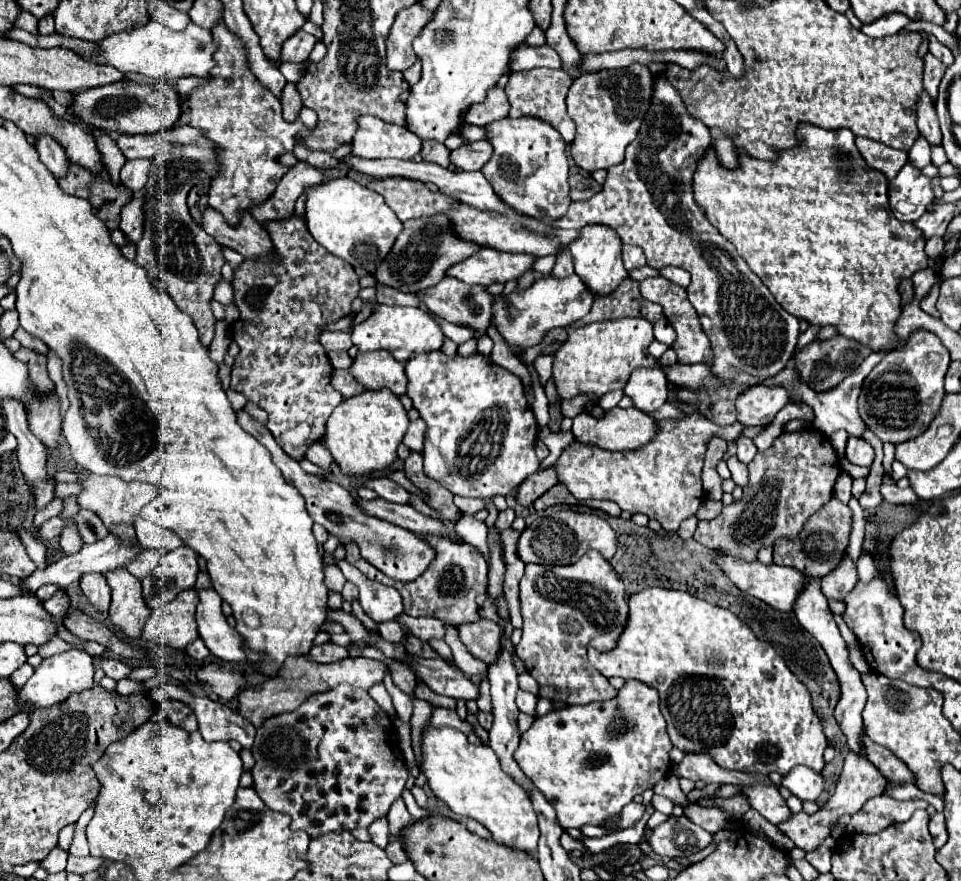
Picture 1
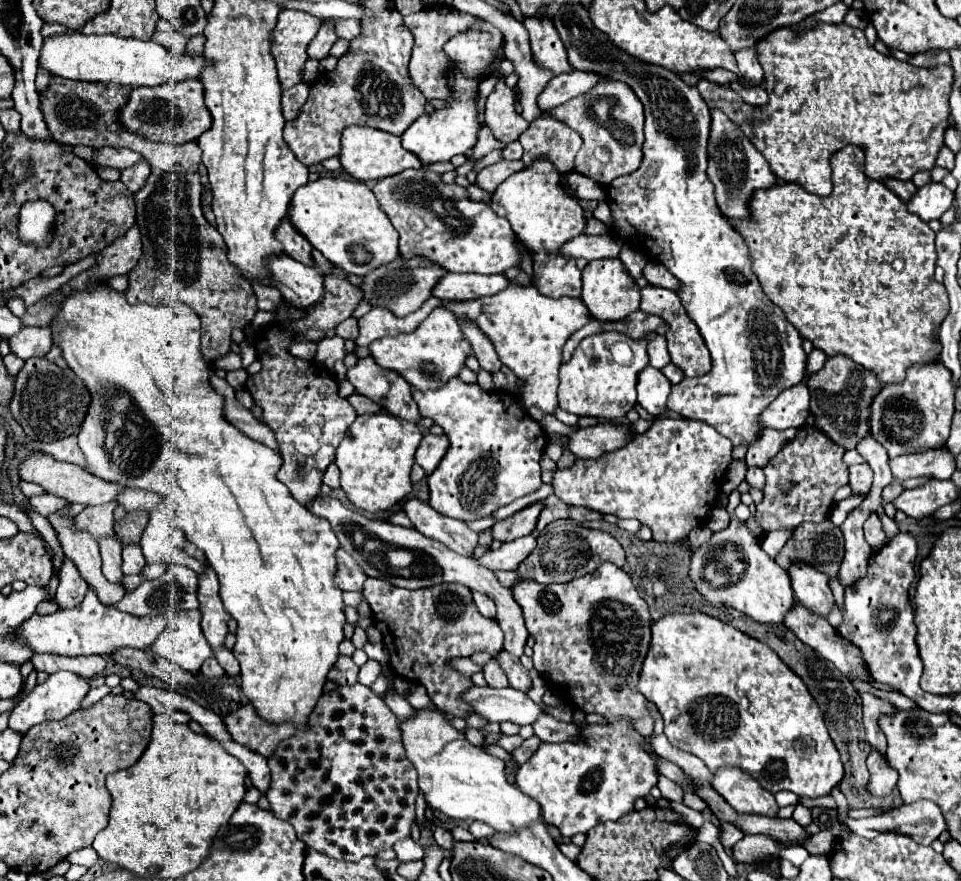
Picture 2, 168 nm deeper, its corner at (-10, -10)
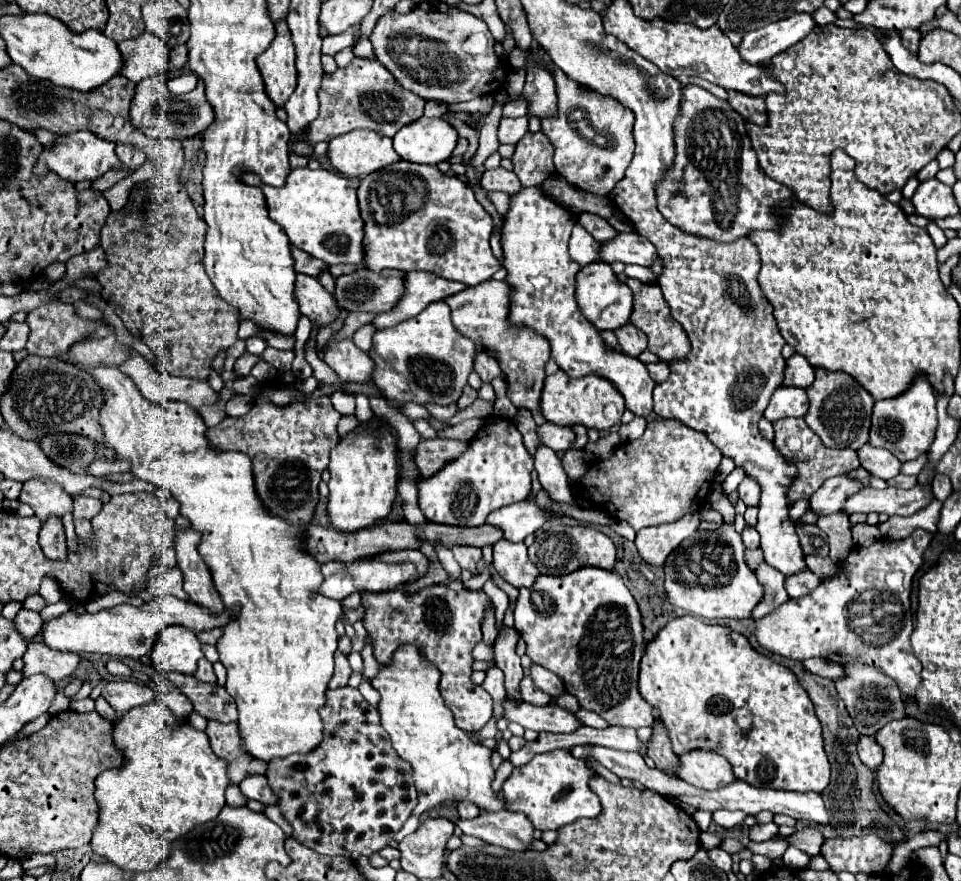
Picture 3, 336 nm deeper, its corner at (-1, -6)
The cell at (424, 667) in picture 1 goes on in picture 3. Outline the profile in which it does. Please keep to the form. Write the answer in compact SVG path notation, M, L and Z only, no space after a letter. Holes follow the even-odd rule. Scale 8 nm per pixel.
M505 699L505 717L509 721L515 721L523 725L525 729L533 731L551 731L551 733L573 733L579 729L583 723L569 711L561 709L559 705L547 705L547 707L537 707L537 705L511 705L511 701Z

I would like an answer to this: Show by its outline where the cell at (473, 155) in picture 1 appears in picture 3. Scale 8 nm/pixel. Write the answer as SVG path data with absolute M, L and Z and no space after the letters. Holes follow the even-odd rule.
M499 167L499 169L491 169L483 173L481 187L485 191L503 191L507 195L513 195L513 193L519 193L521 183L513 171L505 171L503 167Z

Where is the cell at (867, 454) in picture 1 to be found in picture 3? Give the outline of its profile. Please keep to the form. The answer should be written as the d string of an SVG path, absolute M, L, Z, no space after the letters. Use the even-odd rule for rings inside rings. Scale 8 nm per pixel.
M847 475L831 477L811 495L809 511L817 515L837 513L839 505L843 505L843 501L847 501L847 497L851 497L851 493L857 493L857 491L859 491L859 485L855 485L855 481L847 481Z

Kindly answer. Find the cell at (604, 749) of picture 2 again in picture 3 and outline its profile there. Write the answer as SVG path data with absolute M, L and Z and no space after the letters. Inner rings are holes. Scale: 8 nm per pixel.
M555 749L549 753L535 755L527 767L513 769L511 777L503 783L503 799L507 811L525 813L535 829L559 829L573 823L579 817L599 815L599 797L587 789L587 781L595 773L585 765L583 759L575 759L569 751Z

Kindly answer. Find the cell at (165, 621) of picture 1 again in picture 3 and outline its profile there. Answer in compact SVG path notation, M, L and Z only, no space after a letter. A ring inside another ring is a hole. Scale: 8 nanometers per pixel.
M169 625L163 629L151 649L153 667L165 673L183 673L193 675L197 669L197 661L203 657L201 643L195 633L189 629Z

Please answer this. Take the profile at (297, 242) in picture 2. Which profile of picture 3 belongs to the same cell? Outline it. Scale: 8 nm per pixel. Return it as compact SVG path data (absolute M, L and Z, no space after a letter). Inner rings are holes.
M293 247L293 249L291 249L291 255L293 255L293 259L295 259L295 271L297 271L297 273L311 275L311 277L319 279L319 275L321 275L323 271L329 271L329 267L327 267L325 261L317 261L315 257L303 253L301 249L295 249L295 247Z

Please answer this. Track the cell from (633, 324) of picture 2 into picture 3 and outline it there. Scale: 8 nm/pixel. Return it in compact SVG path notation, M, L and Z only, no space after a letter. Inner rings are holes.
M631 323L621 327L621 329L617 329L615 335L617 335L621 351L625 355L639 357L647 349L647 337L643 337L643 333L639 329L635 329L635 325L631 325Z

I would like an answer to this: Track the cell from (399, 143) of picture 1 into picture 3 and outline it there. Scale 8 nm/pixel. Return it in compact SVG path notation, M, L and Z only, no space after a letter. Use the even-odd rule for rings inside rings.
M355 129L329 141L331 165L347 177L361 177L397 163L401 157L391 147L391 139L369 129Z

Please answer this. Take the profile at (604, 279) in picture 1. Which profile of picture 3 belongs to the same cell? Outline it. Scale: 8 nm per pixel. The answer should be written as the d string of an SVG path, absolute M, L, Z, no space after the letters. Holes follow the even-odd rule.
M591 263L585 265L577 277L577 305L587 317L587 321L593 323L599 331L615 331L621 325L629 323L633 311L633 297L631 289L617 281L607 263Z

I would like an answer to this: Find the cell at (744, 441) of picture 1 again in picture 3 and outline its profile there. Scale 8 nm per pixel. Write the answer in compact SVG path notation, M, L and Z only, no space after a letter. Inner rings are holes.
M747 477L739 485L739 497L747 507L757 507L759 505L759 485L755 481L747 481Z

